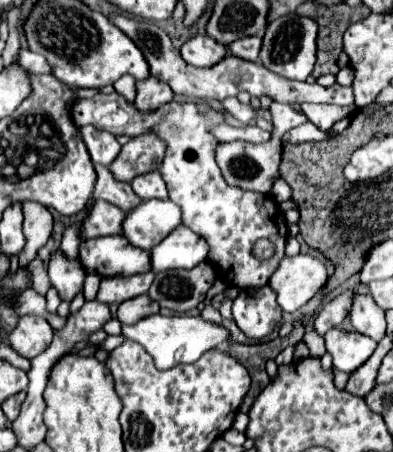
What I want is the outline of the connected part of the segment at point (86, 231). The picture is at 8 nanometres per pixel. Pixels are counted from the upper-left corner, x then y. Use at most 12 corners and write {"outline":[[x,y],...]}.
{"outline":[[94,202],[80,240],[120,234],[126,212]]}

